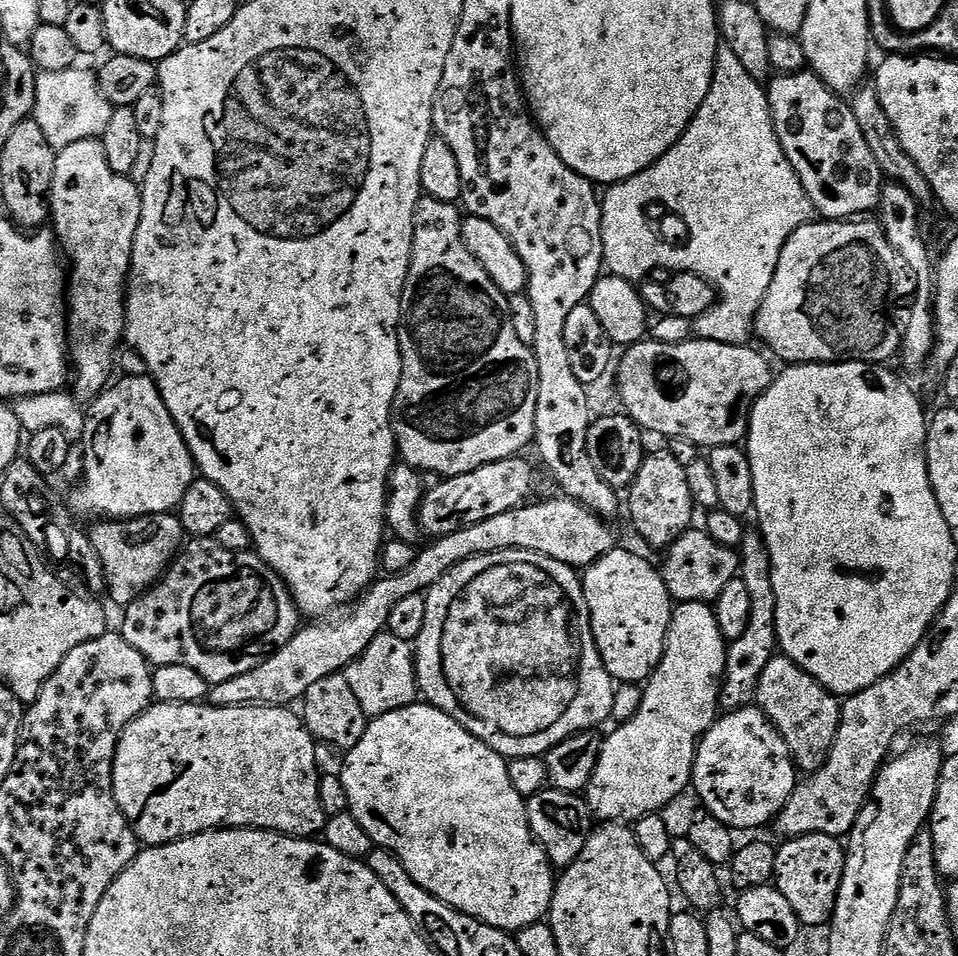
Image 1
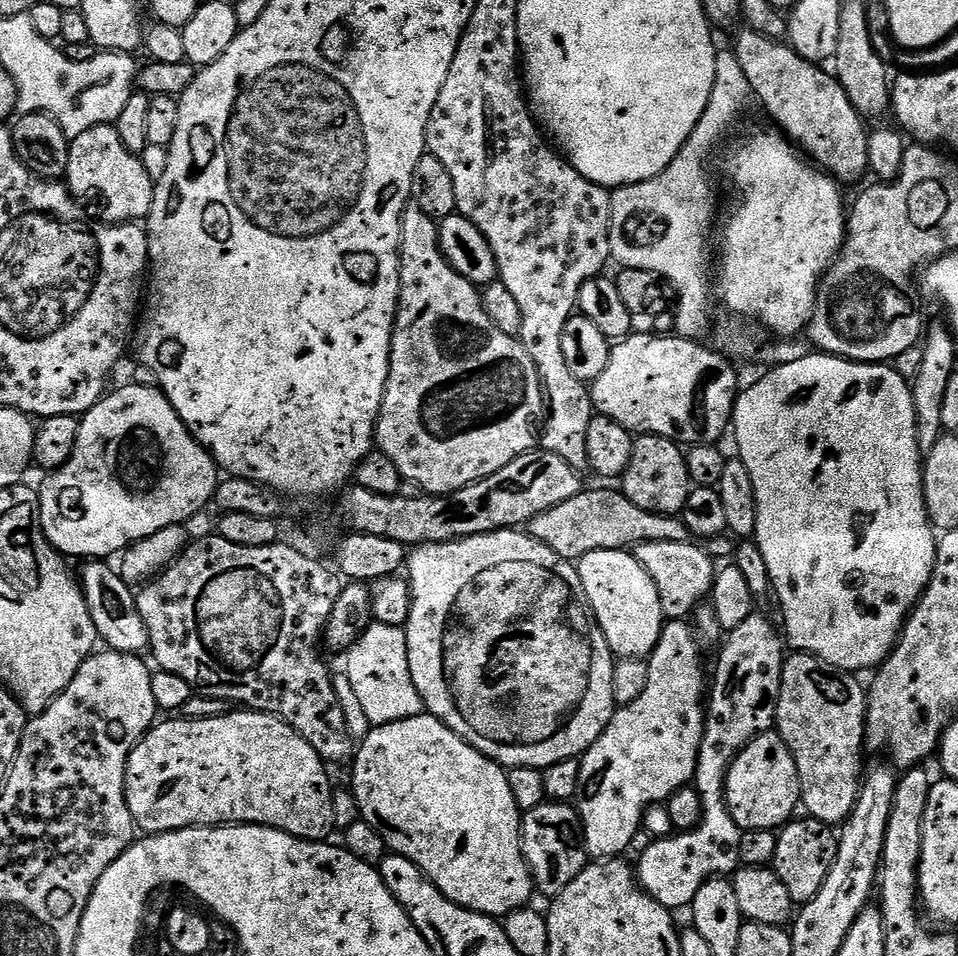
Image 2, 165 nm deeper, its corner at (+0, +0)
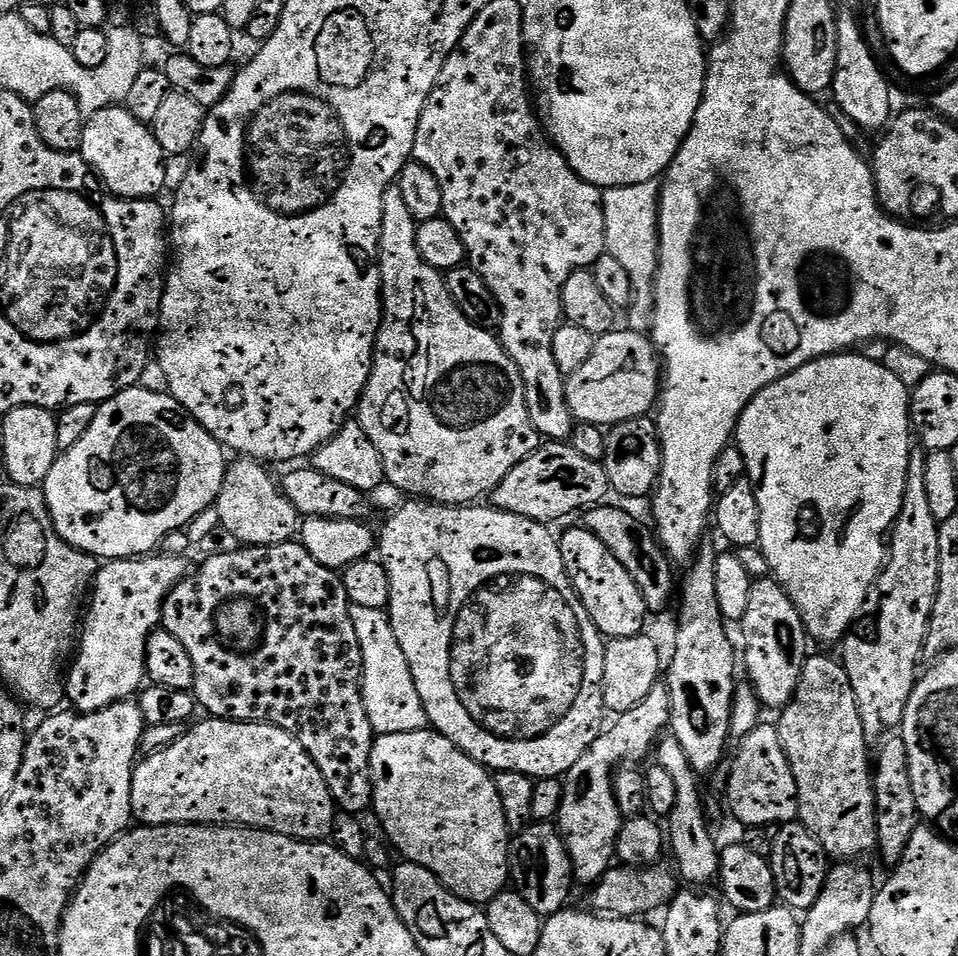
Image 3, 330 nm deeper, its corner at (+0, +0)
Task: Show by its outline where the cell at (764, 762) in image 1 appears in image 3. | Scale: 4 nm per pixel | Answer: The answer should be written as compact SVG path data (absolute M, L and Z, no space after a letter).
M768 722L761 723L745 738L739 741L736 761L728 776L728 804L732 812L741 820L741 825L790 824L797 819L800 803L796 797L794 774L790 762L782 750L780 735Z

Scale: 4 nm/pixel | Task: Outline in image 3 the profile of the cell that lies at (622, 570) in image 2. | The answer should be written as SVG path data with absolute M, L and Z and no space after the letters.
M583 526L570 529L564 537L561 535L558 543L566 574L600 635L614 640L641 635L645 631L644 619L649 619L650 613L634 578L626 574L626 566Z

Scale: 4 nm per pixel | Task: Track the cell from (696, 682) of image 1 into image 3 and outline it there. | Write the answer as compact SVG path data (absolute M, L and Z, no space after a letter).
M661 682L634 706L611 721L610 727L574 762L572 769L563 777L564 797L558 817L560 835L570 854L572 874L577 881L595 886L614 864L616 839L620 837L622 817L616 795L612 789L612 777L617 768L629 762L640 762L653 755L658 741L669 731L670 694L667 683Z

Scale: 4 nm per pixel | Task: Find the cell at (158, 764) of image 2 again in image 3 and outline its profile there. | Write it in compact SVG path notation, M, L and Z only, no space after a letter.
M204 718L170 746L147 753L132 769L132 814L141 825L199 824L243 826L277 832L295 840L324 842L331 837L338 809L322 770L290 733L273 724Z

